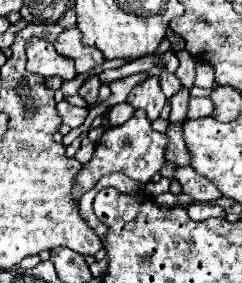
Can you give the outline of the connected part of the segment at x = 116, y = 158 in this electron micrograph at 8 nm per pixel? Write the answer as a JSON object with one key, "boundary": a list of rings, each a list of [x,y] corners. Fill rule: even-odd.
{"boundary":[[[136,111],[132,115],[132,119],[128,119],[124,125],[106,129],[104,135],[100,137],[100,141],[96,143],[96,151],[94,157],[82,165],[80,173],[76,173],[74,185],[72,185],[72,199],[80,201],[80,197],[90,191],[100,177],[108,175],[108,173],[124,173],[126,177],[140,181],[140,183],[148,183],[154,173],[158,173],[162,169],[162,165],[166,163],[166,145],[168,145],[168,135],[166,133],[158,133],[152,129],[152,121],[146,117],[144,111]]]}

